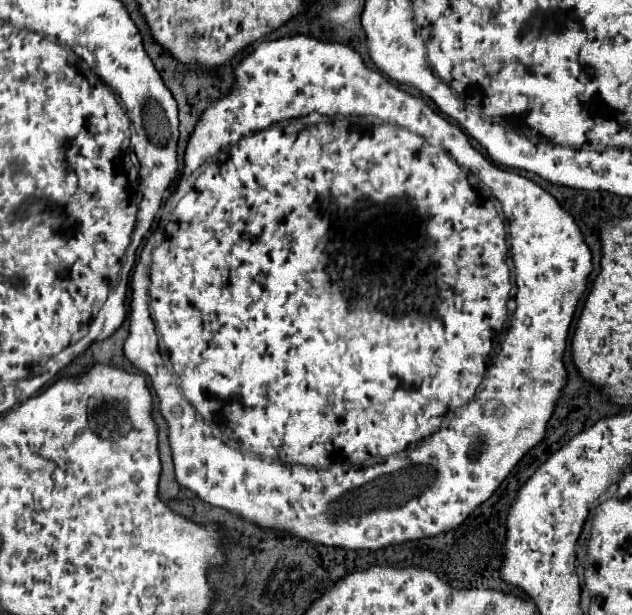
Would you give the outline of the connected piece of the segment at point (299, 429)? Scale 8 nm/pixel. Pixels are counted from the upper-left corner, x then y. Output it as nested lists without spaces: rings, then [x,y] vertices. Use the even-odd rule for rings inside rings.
[[[292,36],[292,38],[280,38],[280,40],[266,40],[266,42],[260,42],[260,44],[258,44],[258,46],[256,46],[256,48],[254,48],[254,52],[252,52],[252,54],[250,54],[250,56],[246,56],[246,58],[244,58],[244,60],[242,60],[242,62],[240,62],[240,64],[238,64],[238,66],[236,66],[236,70],[234,70],[234,74],[236,74],[236,84],[234,84],[234,88],[232,88],[232,92],[230,92],[230,94],[228,94],[228,96],[224,96],[224,98],[220,98],[220,100],[218,100],[218,102],[214,102],[214,104],[212,104],[212,106],[210,106],[210,108],[206,108],[206,112],[204,112],[204,114],[202,114],[202,118],[200,118],[200,120],[198,120],[198,124],[196,124],[196,130],[194,130],[194,134],[192,134],[192,136],[190,136],[190,142],[188,142],[188,148],[186,148],[186,156],[184,156],[184,162],[185,162],[185,168],[184,168],[184,171],[183,171],[183,175],[192,175],[192,174],[193,174],[193,173],[194,173],[194,172],[195,172],[195,171],[197,171],[197,170],[200,170],[200,168],[202,168],[202,166],[204,166],[204,162],[206,162],[206,160],[208,160],[208,162],[206,162],[206,166],[204,166],[204,170],[202,170],[202,174],[200,174],[200,176],[198,176],[198,180],[196,180],[196,184],[194,184],[194,188],[192,188],[192,190],[190,190],[190,192],[188,192],[188,194],[186,194],[186,196],[184,196],[184,198],[182,198],[182,200],[180,200],[180,202],[178,202],[178,206],[176,206],[176,208],[174,208],[174,212],[172,212],[172,218],[170,218],[170,222],[168,222],[168,226],[166,226],[166,238],[164,238],[164,240],[162,240],[162,236],[150,236],[150,240],[148,240],[148,242],[146,242],[146,246],[144,246],[144,250],[142,250],[142,254],[140,254],[140,262],[138,262],[138,264],[136,264],[136,268],[134,268],[134,274],[132,274],[132,302],[130,302],[130,308],[132,308],[132,312],[130,312],[130,336],[128,336],[128,340],[126,340],[126,344],[124,344],[124,354],[126,354],[126,358],[128,358],[128,360],[130,360],[130,362],[132,362],[132,364],[134,364],[134,366],[136,366],[136,368],[138,368],[138,370],[142,370],[142,372],[146,372],[146,374],[148,374],[148,376],[150,376],[150,380],[152,380],[152,388],[154,388],[154,390],[156,390],[156,394],[158,394],[158,398],[160,398],[160,410],[162,410],[162,414],[164,414],[164,418],[166,418],[166,422],[168,422],[168,438],[170,438],[170,446],[172,446],[172,456],[174,456],[174,470],[176,470],[176,480],[178,480],[178,482],[180,482],[180,486],[184,486],[184,488],[188,488],[188,490],[192,490],[192,492],[196,492],[196,494],[198,494],[198,496],[200,496],[200,498],[202,498],[202,500],[204,500],[204,502],[208,502],[208,504],[212,504],[212,506],[218,506],[218,508],[226,508],[226,510],[230,510],[230,512],[234,512],[234,514],[240,514],[240,516],[242,516],[242,518],[244,518],[244,520],[250,520],[250,522],[254,522],[254,524],[258,524],[258,526],[262,526],[262,528],[274,528],[274,530],[286,530],[286,532],[292,532],[292,534],[294,534],[294,536],[298,536],[298,538],[304,538],[304,540],[310,540],[310,542],[316,542],[316,544],[324,544],[324,546],[342,546],[342,548],[352,548],[352,550],[378,550],[378,548],[386,548],[386,546],[390,546],[390,544],[400,544],[400,542],[406,542],[406,540],[420,540],[420,538],[426,538],[426,536],[436,536],[436,534],[440,534],[440,532],[446,532],[446,530],[450,530],[450,528],[456,528],[456,526],[460,526],[460,524],[462,524],[462,522],[464,522],[464,520],[466,520],[466,518],[468,518],[468,514],[470,514],[470,512],[472,512],[472,510],[474,510],[474,508],[476,508],[476,506],[478,506],[478,504],[482,504],[482,502],[484,502],[484,500],[488,500],[488,498],[490,498],[490,496],[492,496],[492,492],[494,492],[494,490],[496,490],[496,488],[498,488],[498,486],[500,486],[500,482],[502,482],[502,480],[504,480],[504,478],[506,478],[506,476],[508,476],[508,472],[510,472],[510,470],[512,470],[512,468],[514,468],[514,466],[516,466],[516,462],[518,462],[518,460],[520,460],[520,458],[522,458],[522,456],[524,456],[524,454],[526,454],[526,452],[528,452],[528,450],[530,450],[530,448],[532,448],[532,446],[536,446],[536,444],[538,444],[538,442],[540,442],[540,440],[542,440],[542,438],[544,438],[544,432],[546,432],[546,424],[548,424],[548,420],[550,420],[550,416],[552,416],[552,410],[554,410],[554,404],[556,404],[556,400],[558,400],[558,398],[560,398],[560,390],[562,390],[562,386],[564,386],[564,384],[566,384],[566,370],[564,370],[564,364],[562,364],[562,354],[564,354],[564,348],[566,348],[566,338],[568,338],[568,328],[570,328],[570,322],[572,322],[572,318],[574,318],[574,310],[576,310],[576,304],[578,304],[578,298],[580,298],[580,294],[582,294],[582,292],[584,292],[584,288],[586,288],[586,278],[588,278],[588,274],[590,274],[590,272],[592,272],[592,256],[590,256],[590,250],[588,250],[588,246],[586,246],[586,242],[584,242],[584,238],[582,238],[582,234],[580,234],[580,228],[578,228],[578,226],[576,226],[576,222],[574,222],[574,218],[572,218],[572,216],[570,216],[570,214],[568,214],[568,212],[566,212],[566,210],[562,210],[562,208],[560,208],[560,206],[558,206],[558,202],[556,202],[556,200],[554,200],[554,198],[552,198],[552,196],[550,196],[550,194],[548,194],[548,192],[546,192],[546,190],[542,190],[542,188],[540,188],[540,186],[538,186],[538,184],[534,184],[534,182],[532,182],[532,180],[528,180],[528,178],[524,178],[524,176],[520,176],[520,174],[518,174],[518,172],[512,172],[512,170],[504,170],[504,168],[498,168],[498,166],[494,166],[494,164],[490,164],[490,162],[488,162],[488,160],[486,160],[486,158],[484,158],[484,156],[482,156],[482,154],[480,154],[480,152],[478,152],[478,150],[474,150],[474,148],[472,148],[472,146],[470,146],[470,142],[468,142],[468,136],[466,136],[466,134],[464,134],[464,132],[462,132],[462,128],[460,128],[460,126],[458,126],[458,124],[452,124],[452,122],[448,122],[448,120],[444,120],[444,116],[442,116],[442,114],[440,114],[440,112],[436,112],[436,110],[434,110],[434,108],[432,108],[432,106],[430,106],[430,104],[428,104],[428,102],[426,102],[426,100],[424,100],[424,98],[420,98],[420,96],[410,96],[410,94],[406,94],[406,92],[404,92],[404,90],[400,90],[400,88],[398,88],[398,86],[392,86],[392,82],[390,82],[390,80],[388,80],[388,78],[386,78],[386,76],[382,76],[382,74],[380,74],[380,72],[376,72],[376,70],[372,70],[372,68],[368,68],[368,66],[366,66],[366,64],[364,64],[364,60],[362,60],[362,58],[360,58],[360,54],[358,54],[358,52],[354,52],[354,50],[352,50],[352,48],[348,48],[348,46],[346,46],[346,44],[336,44],[336,42],[320,42],[320,40],[316,40],[316,38],[310,38],[310,36]],[[513,268],[516,268],[516,270],[514,270],[514,271],[513,271],[513,272],[514,272],[514,280],[516,280],[516,287],[515,287],[515,289],[516,289],[516,308],[514,308],[514,312],[512,312],[512,316],[510,316],[510,320],[508,320],[508,324],[506,324],[506,328],[504,328],[504,322],[506,322],[506,318],[508,318],[508,308],[506,308],[506,300],[508,300],[508,298],[510,298],[510,297],[511,297],[511,289],[512,289],[512,287],[513,287],[513,286],[512,286],[512,283],[511,283],[511,281],[510,281],[510,276],[511,276],[511,269],[513,269]],[[502,330],[504,330],[504,340],[502,340],[502,344],[500,344],[500,352],[498,352],[498,354],[496,354],[496,356],[494,356],[494,358],[492,358],[492,354],[494,354],[494,350],[496,350],[496,340],[498,340],[498,336],[500,336],[500,332],[502,332]],[[456,398],[460,398],[460,406],[464,406],[464,404],[466,404],[466,402],[468,402],[468,404],[466,404],[466,406],[464,406],[464,408],[458,408],[458,410],[456,410],[456,412],[454,412],[454,414],[448,414],[448,412],[452,412],[452,410],[454,410],[454,408],[456,408]]]

